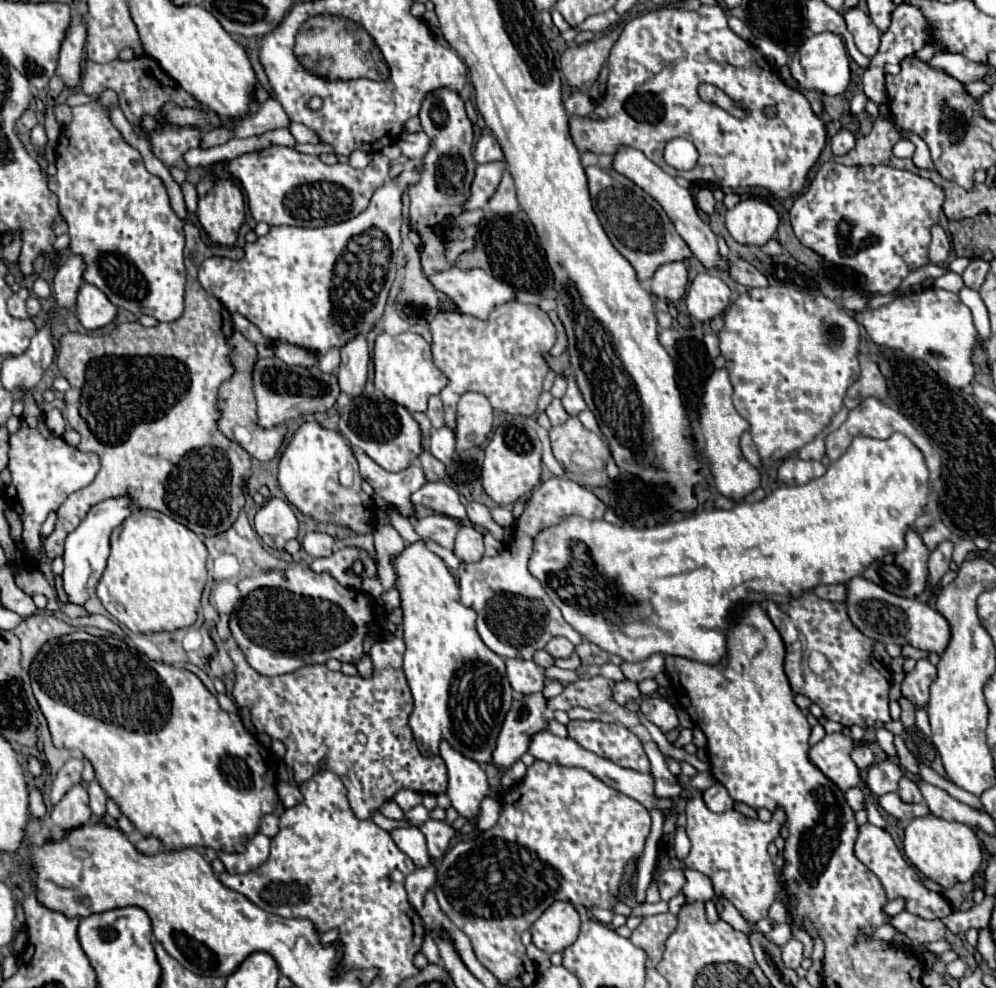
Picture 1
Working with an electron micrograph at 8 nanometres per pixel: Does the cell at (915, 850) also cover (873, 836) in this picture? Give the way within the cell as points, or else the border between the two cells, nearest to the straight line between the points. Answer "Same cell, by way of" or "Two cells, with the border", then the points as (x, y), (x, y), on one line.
Two cells, with the border (901, 847), (902, 853), (904, 854), (905, 858), (910, 862), (911, 866), (914, 866), (919, 871), (919, 874)

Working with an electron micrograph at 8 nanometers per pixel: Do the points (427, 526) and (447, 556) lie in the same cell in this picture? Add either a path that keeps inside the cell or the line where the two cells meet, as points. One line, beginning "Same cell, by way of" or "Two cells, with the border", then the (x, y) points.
Two cells, with the border (424, 539), (432, 540), (433, 542), (436, 542), (440, 547), (444, 547), (447, 550), (453, 552)

